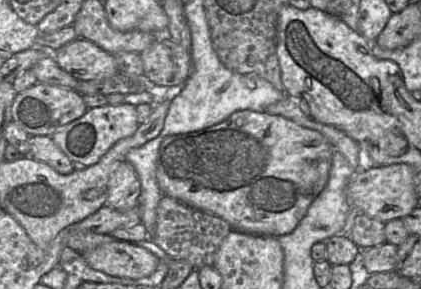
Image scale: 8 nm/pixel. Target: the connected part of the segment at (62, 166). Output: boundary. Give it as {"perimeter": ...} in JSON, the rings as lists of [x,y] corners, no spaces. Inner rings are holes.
{"perimeter":[[[31,136],[30,157],[46,163],[62,175],[71,174],[77,168],[51,136]]]}

